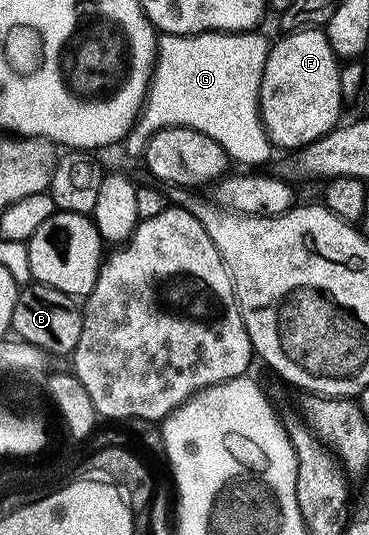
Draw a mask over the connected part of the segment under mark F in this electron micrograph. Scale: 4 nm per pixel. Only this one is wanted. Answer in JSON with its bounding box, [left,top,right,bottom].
[259,27,345,149]

